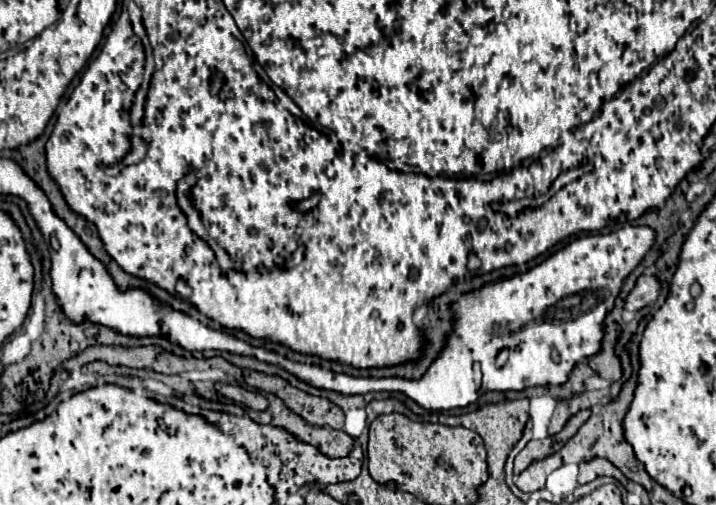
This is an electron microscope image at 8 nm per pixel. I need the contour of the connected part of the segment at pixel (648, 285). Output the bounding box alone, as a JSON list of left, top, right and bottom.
[624,275,660,311]

